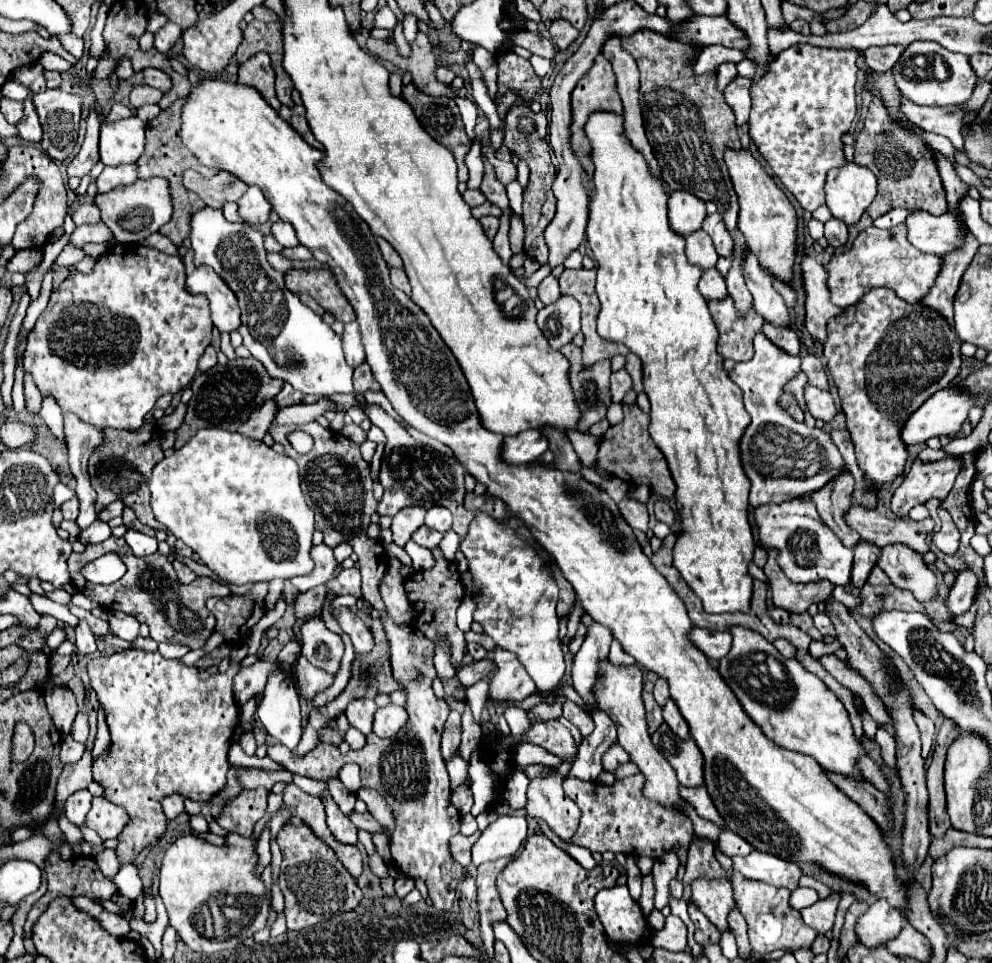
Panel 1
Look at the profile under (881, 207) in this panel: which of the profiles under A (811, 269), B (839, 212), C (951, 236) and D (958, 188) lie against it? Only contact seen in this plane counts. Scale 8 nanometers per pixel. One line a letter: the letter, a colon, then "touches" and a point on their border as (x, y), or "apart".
A: apart
B: touches (876, 181)
C: touches (931, 213)
D: touches (941, 180)

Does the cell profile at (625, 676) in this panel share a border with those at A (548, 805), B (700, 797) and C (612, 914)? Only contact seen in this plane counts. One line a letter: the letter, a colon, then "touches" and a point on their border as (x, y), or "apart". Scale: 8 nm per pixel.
A: apart
B: touches (681, 795)
C: apart

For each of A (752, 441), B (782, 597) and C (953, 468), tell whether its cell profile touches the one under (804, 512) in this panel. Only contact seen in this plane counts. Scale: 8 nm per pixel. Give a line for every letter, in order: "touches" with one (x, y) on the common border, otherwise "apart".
A: touches (782, 501)
B: touches (800, 582)
C: apart

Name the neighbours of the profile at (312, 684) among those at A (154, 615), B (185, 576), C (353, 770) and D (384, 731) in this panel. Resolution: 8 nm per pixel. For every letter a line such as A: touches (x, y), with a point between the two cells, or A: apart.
A: apart
B: apart
C: apart
D: apart

